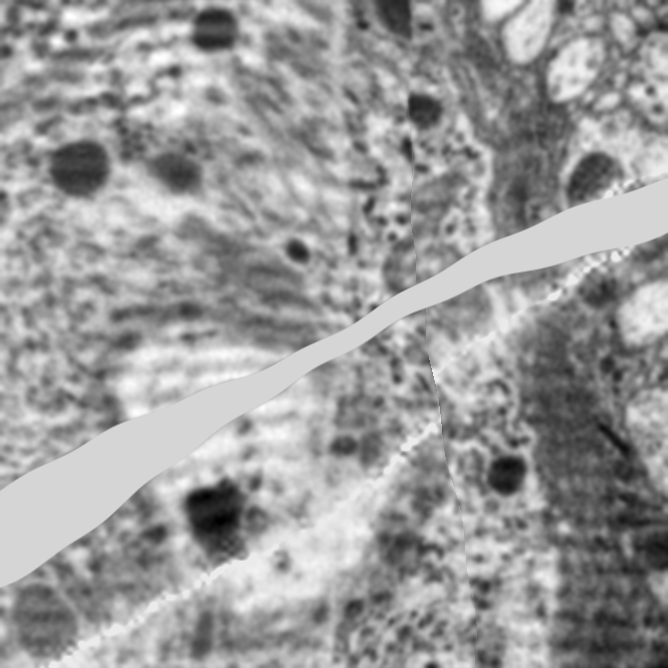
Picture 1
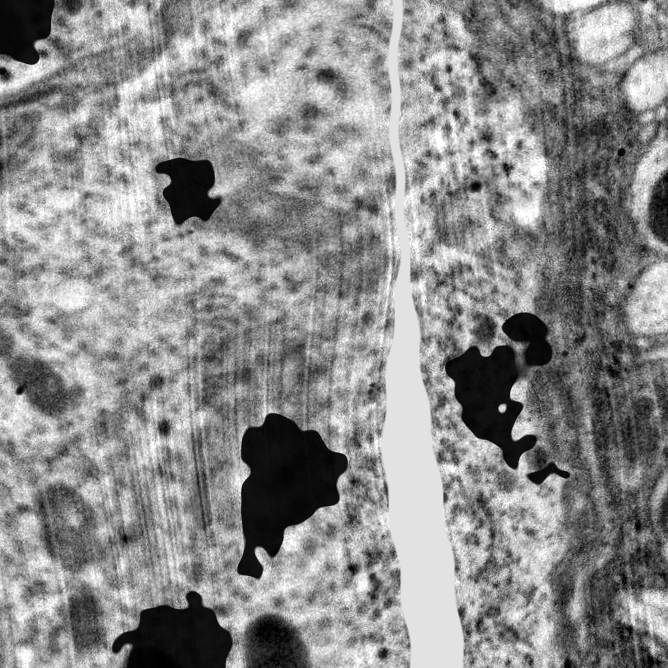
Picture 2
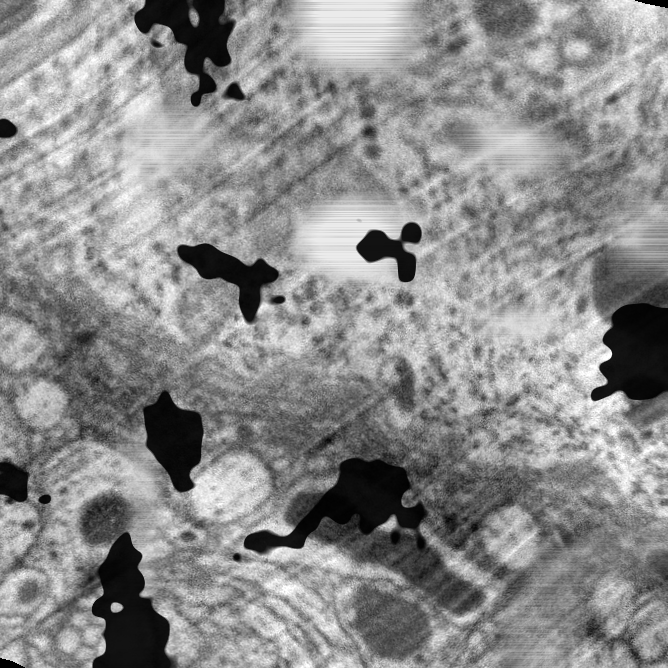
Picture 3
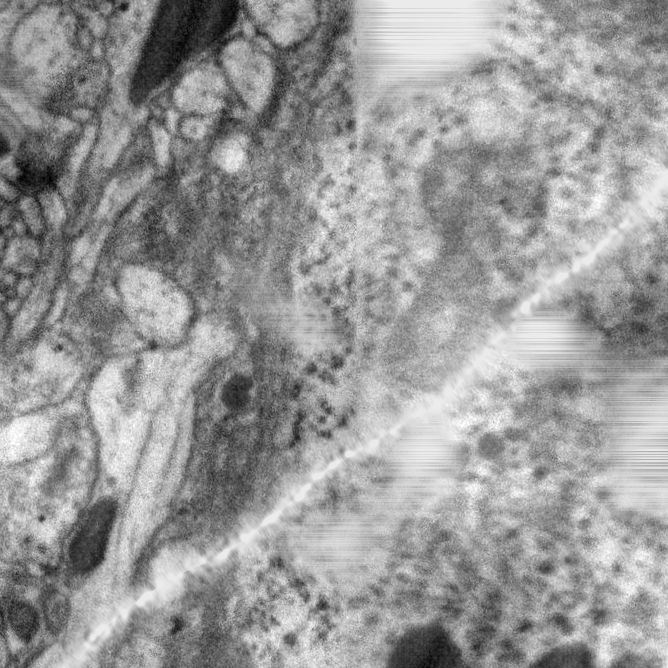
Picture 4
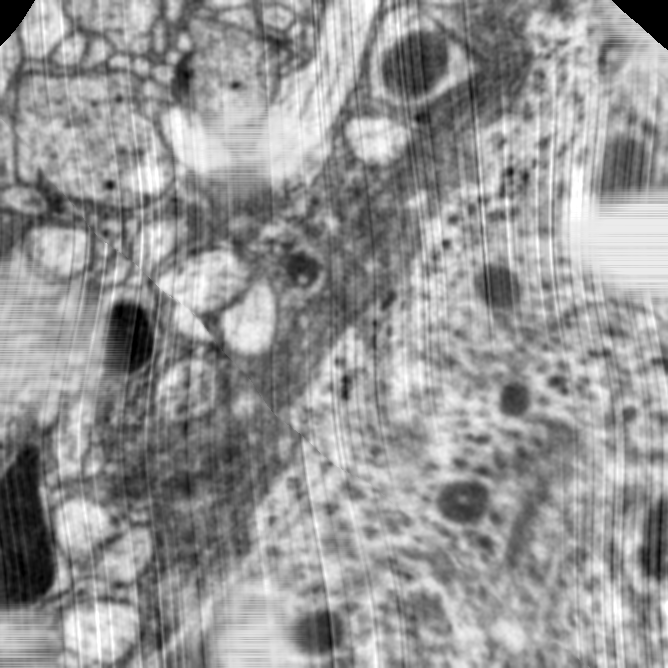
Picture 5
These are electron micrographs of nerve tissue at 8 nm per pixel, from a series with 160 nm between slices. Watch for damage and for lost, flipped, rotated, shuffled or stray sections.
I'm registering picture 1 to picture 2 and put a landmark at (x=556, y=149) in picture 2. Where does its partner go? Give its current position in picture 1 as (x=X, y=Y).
(x=476, y=172)

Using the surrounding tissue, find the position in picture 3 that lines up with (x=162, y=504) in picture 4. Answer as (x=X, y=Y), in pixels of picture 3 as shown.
(x=434, y=521)

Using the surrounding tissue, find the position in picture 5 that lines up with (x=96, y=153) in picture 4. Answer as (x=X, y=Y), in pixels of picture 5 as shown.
(x=37, y=396)

